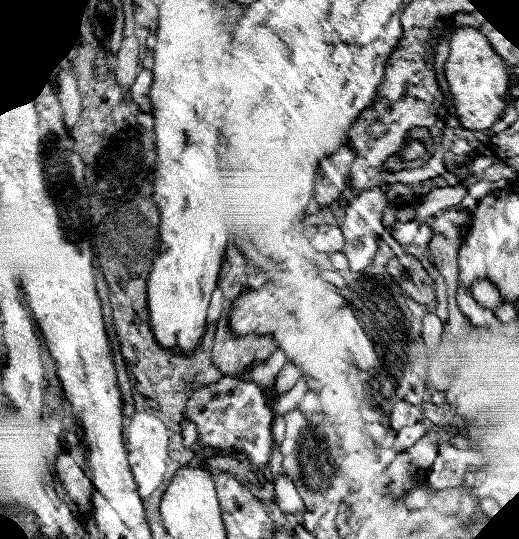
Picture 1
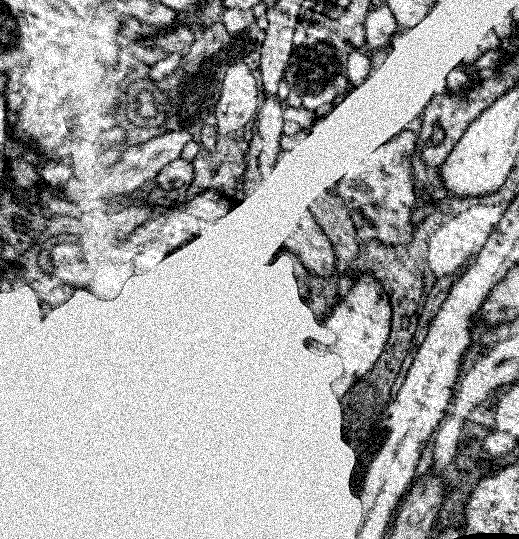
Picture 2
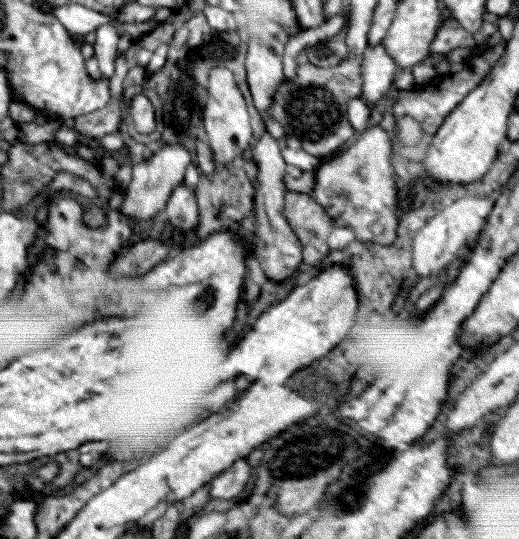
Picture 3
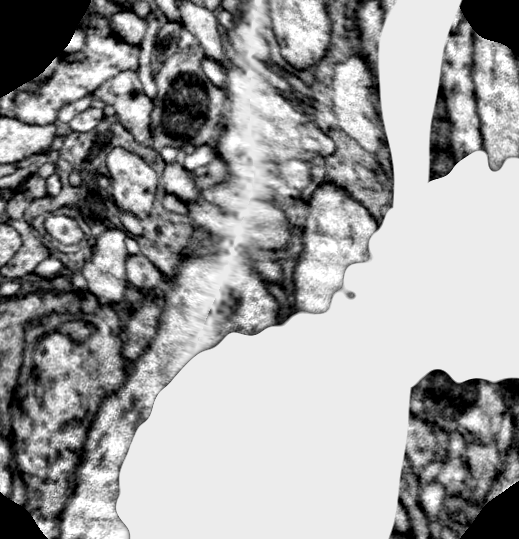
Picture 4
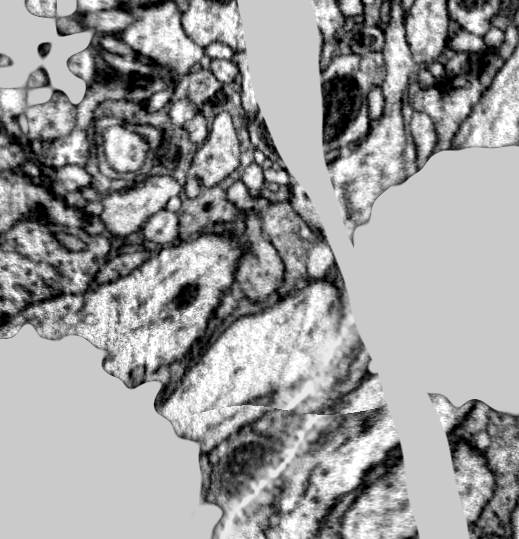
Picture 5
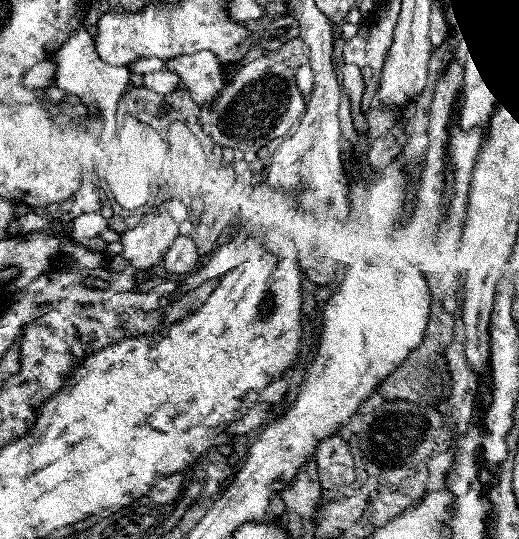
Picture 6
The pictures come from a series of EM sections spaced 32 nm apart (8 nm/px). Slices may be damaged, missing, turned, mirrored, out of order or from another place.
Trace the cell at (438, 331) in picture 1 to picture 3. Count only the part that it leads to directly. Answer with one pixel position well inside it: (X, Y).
(160, 56)

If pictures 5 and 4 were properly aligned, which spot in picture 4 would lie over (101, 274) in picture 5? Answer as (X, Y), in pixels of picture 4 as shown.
(127, 345)

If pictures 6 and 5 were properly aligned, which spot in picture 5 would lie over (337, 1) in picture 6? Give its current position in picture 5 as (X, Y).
(425, 43)

